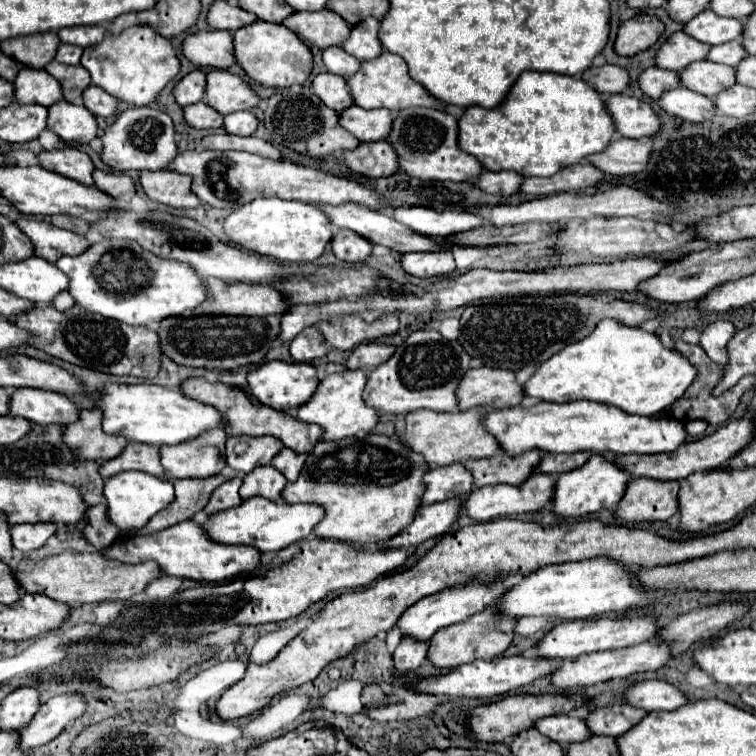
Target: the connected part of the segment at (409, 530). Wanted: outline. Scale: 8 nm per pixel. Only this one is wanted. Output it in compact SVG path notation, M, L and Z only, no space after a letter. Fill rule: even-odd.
M451 498L447 502L435 502L421 506L413 524L409 524L403 532L399 532L395 538L387 540L387 548L411 548L419 546L421 542L441 536L449 530L449 526L457 520L461 508L463 508L463 498Z

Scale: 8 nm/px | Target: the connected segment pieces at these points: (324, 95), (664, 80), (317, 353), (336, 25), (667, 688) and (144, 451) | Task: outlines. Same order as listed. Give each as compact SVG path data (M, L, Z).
M331 72L317 74L311 84L311 90L319 100L323 100L325 106L329 106L335 112L343 112L353 104L345 78Z
M647 68L639 74L639 88L653 100L657 100L665 90L677 86L679 86L679 74L675 72L667 72L661 68Z
M315 326L301 330L297 338L291 342L291 356L297 362L313 362L315 358L321 358L327 352L329 352L329 346Z
M319 10L319 12L295 12L291 18L285 18L281 22L287 26L293 34L297 34L307 46L317 46L321 50L329 46L339 46L347 40L351 28L349 24L331 10Z
M641 680L631 684L623 692L625 704L635 708L651 710L675 710L687 702L687 698L673 686L663 680Z
M129 442L127 448L123 450L123 454L113 460L103 462L99 472L103 478L111 478L111 476L115 476L119 472L127 472L127 470L139 470L139 472L147 472L153 476L163 476L159 448L143 446L139 442Z

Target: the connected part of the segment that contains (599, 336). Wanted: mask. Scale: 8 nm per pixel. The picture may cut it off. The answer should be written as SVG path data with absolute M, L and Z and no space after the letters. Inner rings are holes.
M603 320L599 326L583 340L565 346L559 354L553 354L541 368L525 382L525 394L547 400L547 402L571 402L571 400L593 400L603 404L619 406L629 414L657 414L679 400L687 386L695 380L695 366L683 358L683 354L675 354L669 346L665 346L657 334L645 332L637 326L623 326L615 320Z

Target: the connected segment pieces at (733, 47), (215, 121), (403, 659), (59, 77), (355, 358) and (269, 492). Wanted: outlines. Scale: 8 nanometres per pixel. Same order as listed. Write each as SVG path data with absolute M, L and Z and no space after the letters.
M731 40L727 44L719 44L713 46L707 54L709 62L719 62L719 64L727 64L727 66L737 66L741 58L745 58L747 52L743 50L739 40Z
M199 102L199 104L191 104L183 108L185 114L185 122L197 130L219 130L223 128L223 116L217 114L215 110L211 110L207 104Z
M401 638L399 646L393 654L395 668L399 672L419 668L421 662L427 658L427 650L429 650L429 642L411 642L411 638Z
M57 60L49 62L45 66L45 70L61 84L61 90L63 90L63 98L71 104L81 104L79 98L81 98L81 92L91 84L91 78L89 78L89 72L83 68L83 66L67 66L67 64L61 64Z
M383 342L359 344L351 352L351 356L347 360L347 368L367 368L367 370L373 370L379 364L387 362L393 352L395 352L393 344L383 344Z
M261 466L243 476L239 494L243 500L253 498L253 496L263 496L267 500L279 502L279 500L283 500L281 492L283 492L285 484L287 484L287 480L279 470L275 470L273 466Z

